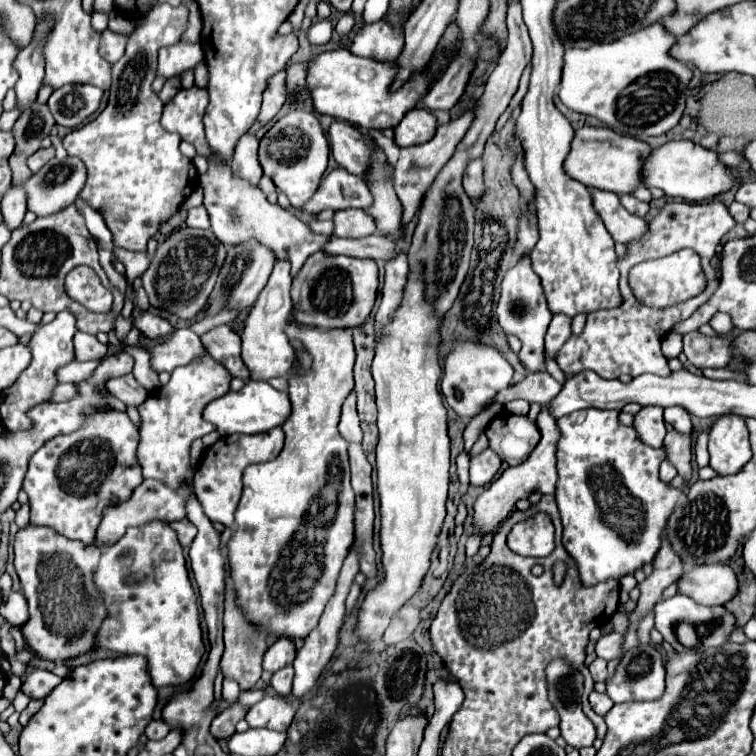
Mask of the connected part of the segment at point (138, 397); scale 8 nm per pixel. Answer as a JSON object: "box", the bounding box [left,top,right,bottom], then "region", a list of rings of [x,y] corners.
{"box":[106,374,148,406],"region":[[[124,374],[124,376],[118,376],[118,378],[110,378],[106,382],[106,390],[110,394],[114,394],[116,398],[120,398],[126,406],[138,406],[148,396],[148,392],[134,380],[132,374]]]}

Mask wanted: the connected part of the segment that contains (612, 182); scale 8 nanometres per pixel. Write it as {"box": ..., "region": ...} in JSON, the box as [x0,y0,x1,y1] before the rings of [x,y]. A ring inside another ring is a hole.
{"box":[564,126,652,194],"region":[[[584,126],[576,130],[572,150],[566,158],[564,168],[566,174],[570,174],[574,180],[582,182],[588,188],[610,190],[614,194],[632,194],[638,186],[642,186],[642,166],[650,152],[652,148],[634,136],[618,134],[606,126],[604,128]]]}

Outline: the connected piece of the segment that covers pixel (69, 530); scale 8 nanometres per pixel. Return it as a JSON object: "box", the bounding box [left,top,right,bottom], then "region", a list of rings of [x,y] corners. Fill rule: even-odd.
{"box":[24,408,144,544],"region":[[[88,408],[84,412],[82,428],[70,434],[50,438],[30,458],[28,472],[24,478],[24,490],[30,498],[30,522],[50,526],[70,540],[80,540],[84,544],[90,544],[90,540],[94,542],[94,532],[102,520],[102,508],[106,504],[128,500],[132,490],[144,480],[140,464],[136,462],[136,448],[138,428],[132,424],[126,412],[118,412],[114,408]],[[90,474],[108,474],[96,494],[90,494],[88,490]]]}

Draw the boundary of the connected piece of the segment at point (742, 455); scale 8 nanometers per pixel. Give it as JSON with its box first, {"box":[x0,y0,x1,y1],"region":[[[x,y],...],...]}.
{"box":[708,414,752,476],"region":[[[738,414],[718,416],[708,434],[708,450],[710,466],[720,476],[738,472],[752,458],[744,418]]]}

